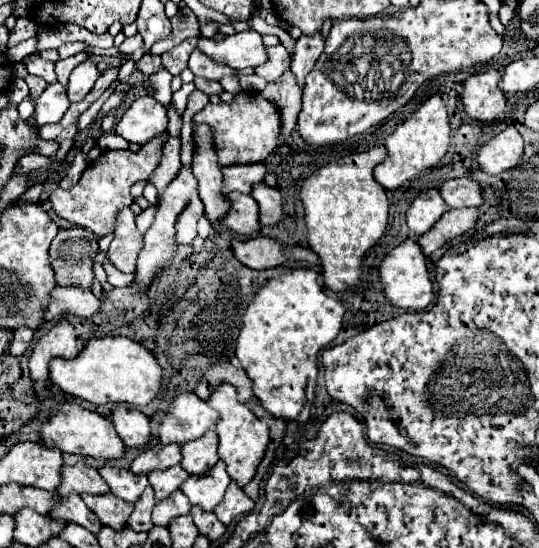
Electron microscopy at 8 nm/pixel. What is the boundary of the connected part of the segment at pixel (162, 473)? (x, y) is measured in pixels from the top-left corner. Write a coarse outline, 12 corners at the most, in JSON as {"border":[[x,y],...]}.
{"border":[[180,465],[148,473],[158,501],[170,497],[188,473]]}

